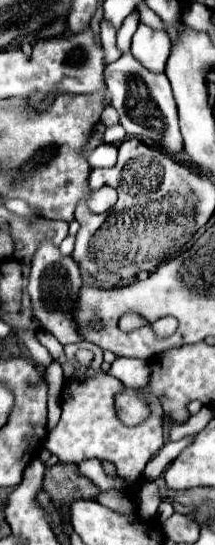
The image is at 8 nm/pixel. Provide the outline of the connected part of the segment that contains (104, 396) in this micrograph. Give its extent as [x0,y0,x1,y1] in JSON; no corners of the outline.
[45,344,165,480]

